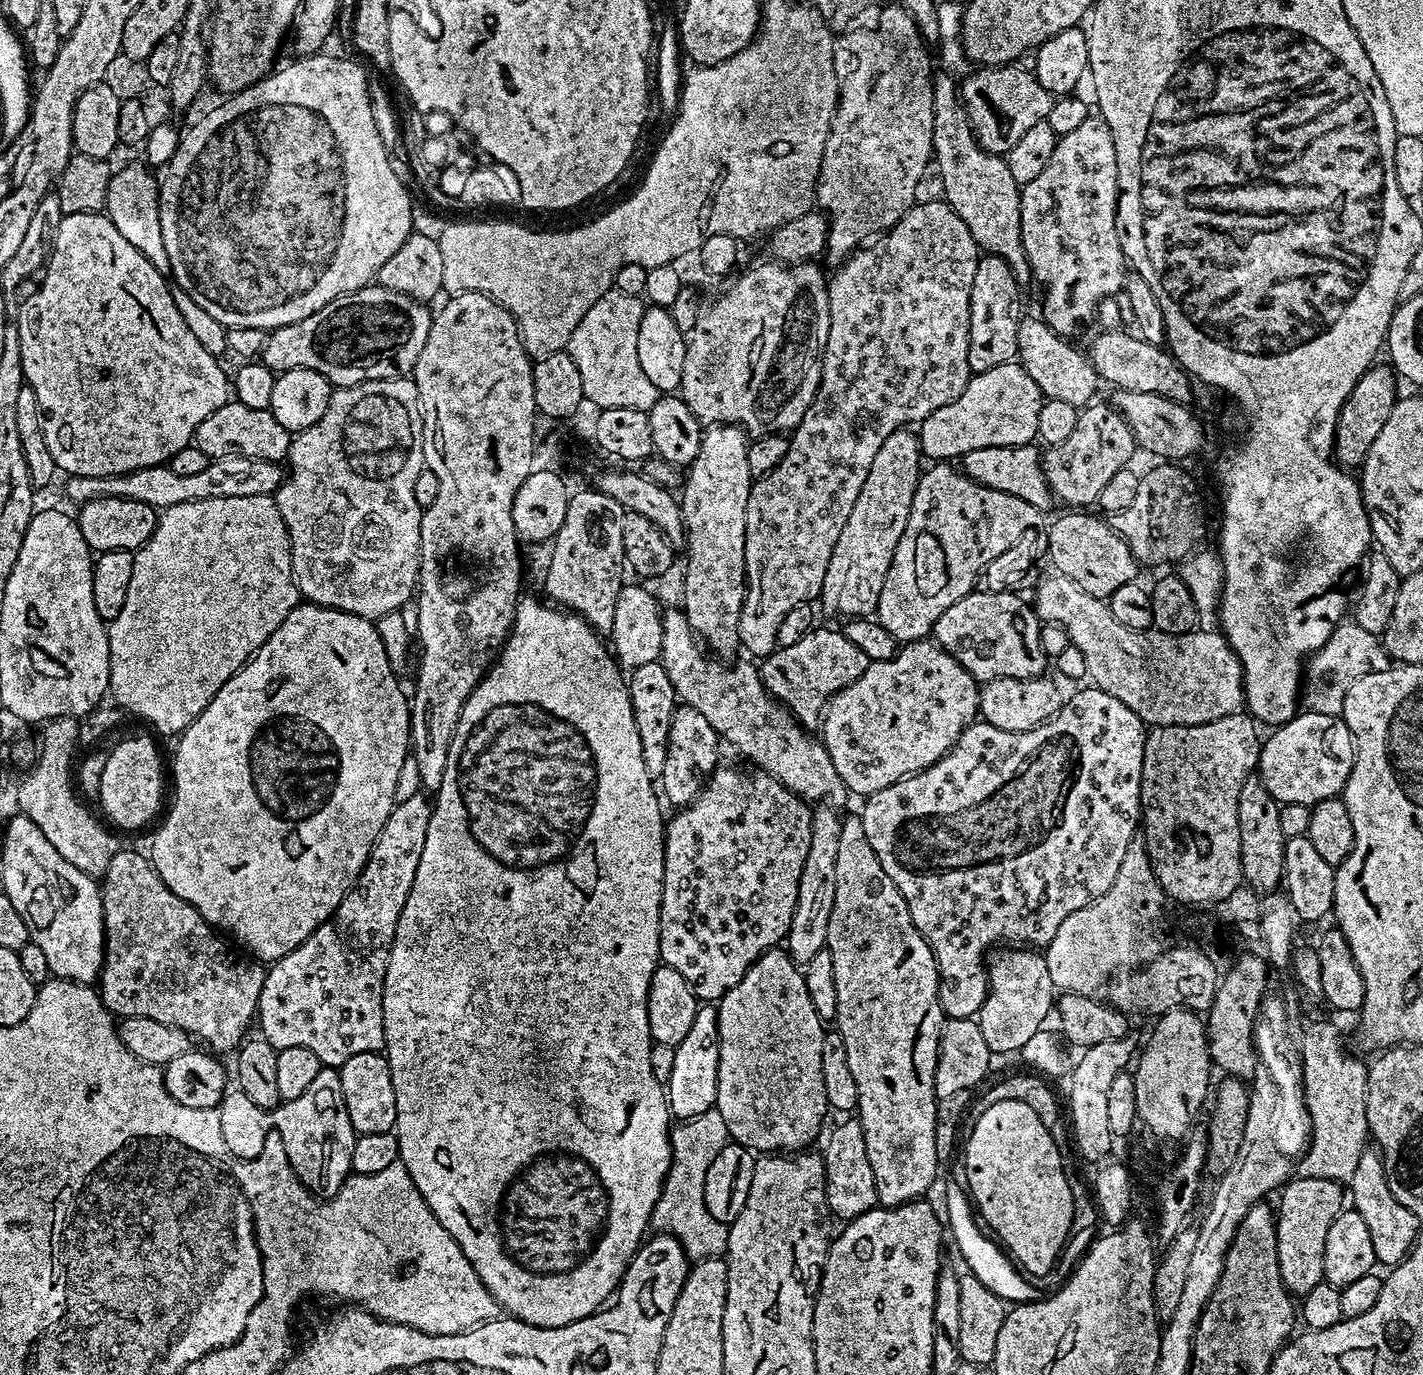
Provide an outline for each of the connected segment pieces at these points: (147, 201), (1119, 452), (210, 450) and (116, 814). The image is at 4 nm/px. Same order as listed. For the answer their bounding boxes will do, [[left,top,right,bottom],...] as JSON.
[[104,164,168,273],[1043,402,1138,510],[194,402,293,462],[100,736,166,828]]

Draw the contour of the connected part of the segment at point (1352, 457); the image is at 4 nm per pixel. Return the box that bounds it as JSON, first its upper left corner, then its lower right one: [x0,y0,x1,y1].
[1334,363,1398,470]

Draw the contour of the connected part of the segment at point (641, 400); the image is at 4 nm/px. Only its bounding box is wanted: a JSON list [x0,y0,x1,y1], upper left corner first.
[566,288,662,412]

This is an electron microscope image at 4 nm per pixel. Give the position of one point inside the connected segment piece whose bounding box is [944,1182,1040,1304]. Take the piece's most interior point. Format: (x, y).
(985, 1259)

